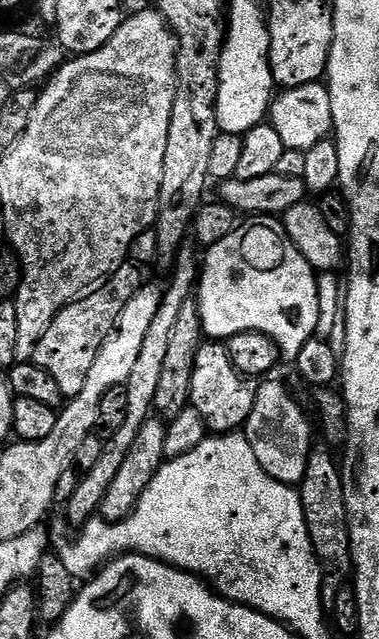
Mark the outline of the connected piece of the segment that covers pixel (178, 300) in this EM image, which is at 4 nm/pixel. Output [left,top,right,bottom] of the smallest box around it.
[64,244,200,528]

